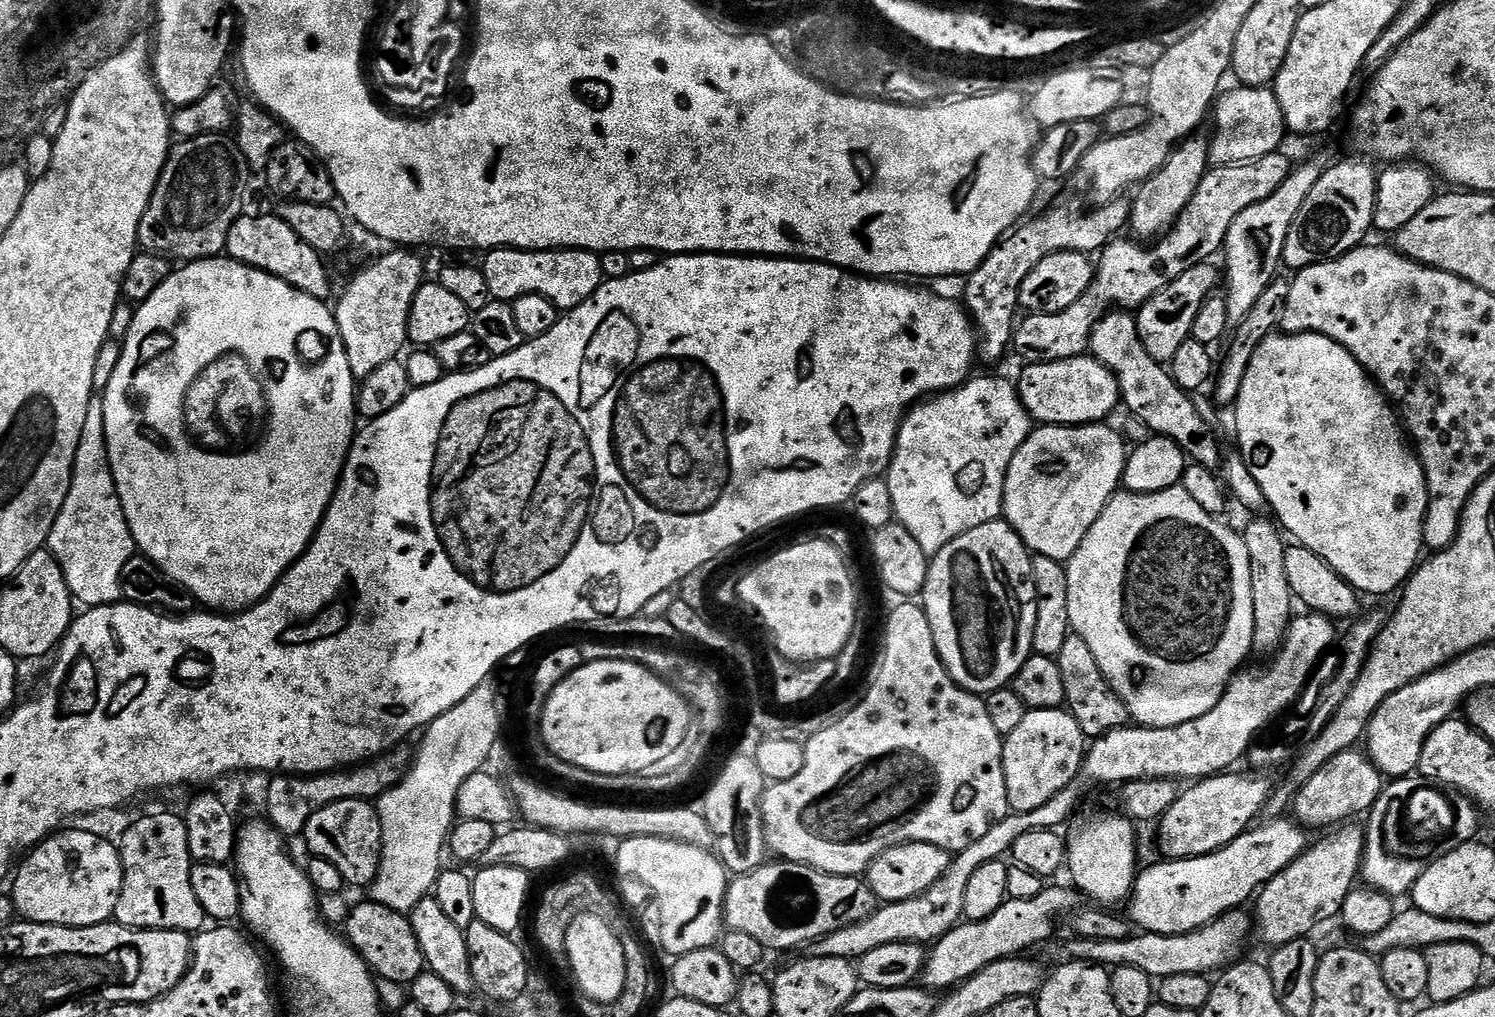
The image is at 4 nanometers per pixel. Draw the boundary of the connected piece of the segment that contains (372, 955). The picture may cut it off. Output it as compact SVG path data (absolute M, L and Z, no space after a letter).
M371 902L360 904L357 908L355 905L348 913L346 939L381 981L384 979L392 984L408 986L425 971L424 955L418 946L418 938L414 938L412 921L403 912Z

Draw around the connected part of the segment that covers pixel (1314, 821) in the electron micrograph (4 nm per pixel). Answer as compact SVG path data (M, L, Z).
M1353 750L1343 752L1334 757L1306 786L1302 786L1296 793L1294 801L1295 819L1305 829L1328 828L1343 825L1356 818L1356 815L1367 813L1376 805L1376 799L1384 793L1386 777L1379 772L1375 762L1368 757L1367 751Z

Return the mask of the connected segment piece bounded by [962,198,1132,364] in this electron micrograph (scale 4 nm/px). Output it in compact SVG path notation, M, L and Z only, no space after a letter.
M1117 198L1110 204L1093 209L1093 212L1079 212L1068 204L1060 204L1042 213L1037 220L1029 219L1023 226L1009 232L984 259L982 266L978 266L978 270L974 270L963 281L962 303L976 329L981 361L984 359L988 364L996 364L1010 352L1014 329L1018 323L1016 312L1020 308L1022 282L1026 274L1030 274L1030 270L1042 262L1042 258L1055 252L1099 253L1123 233L1120 232L1123 228L1125 231L1129 227L1132 206L1127 199Z

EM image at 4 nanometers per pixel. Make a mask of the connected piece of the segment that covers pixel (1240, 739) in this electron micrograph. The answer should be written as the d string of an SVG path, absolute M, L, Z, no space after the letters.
M1308 612L1304 616L1297 615L1288 626L1288 635L1285 636L1283 644L1280 645L1274 658L1265 668L1260 668L1256 676L1244 676L1237 674L1233 676L1228 688L1224 692L1222 699L1202 718L1194 718L1190 722L1182 722L1178 726L1169 728L1145 728L1143 726L1125 726L1118 730L1110 730L1104 736L1095 737L1087 749L1084 764L1080 767L1080 772L1046 806L1038 806L1038 810L1029 812L1012 812L1003 816L999 822L993 826L974 846L966 846L949 863L946 874L930 888L928 892L916 896L913 900L903 900L893 904L884 904L877 907L865 920L854 922L842 930L834 930L828 936L823 936L815 941L814 952L818 956L833 956L843 960L855 961L861 956L870 954L870 950L878 950L878 946L887 944L919 944L927 945L935 942L940 937L945 936L951 928L961 923L964 914L964 899L966 898L966 882L970 882L970 874L978 870L978 866L986 866L986 862L999 860L1007 857L1011 853L1014 842L1022 838L1022 834L1030 834L1030 830L1060 830L1063 824L1076 812L1076 807L1080 804L1080 799L1087 794L1091 788L1096 788L1099 784L1113 784L1119 786L1129 784L1135 780L1157 780L1166 778L1177 782L1195 782L1210 776L1218 776L1227 773L1235 766L1239 760L1243 761L1252 748L1255 736L1267 726L1271 720L1276 720L1300 695L1304 692L1304 687L1308 684L1308 679L1312 676L1312 671L1316 668L1316 663L1320 660L1320 655L1332 644L1332 639L1337 639L1337 625L1329 617L1318 612Z

